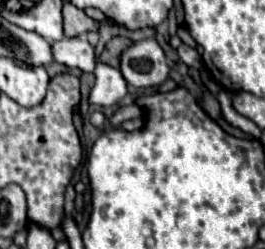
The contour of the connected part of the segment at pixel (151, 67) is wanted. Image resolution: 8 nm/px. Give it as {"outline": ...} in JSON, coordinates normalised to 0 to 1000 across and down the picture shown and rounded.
{"outline":[[[585,157],[494,173],[457,213],[457,301],[502,349],[608,341],[638,301],[638,261],[615,197]]]}

